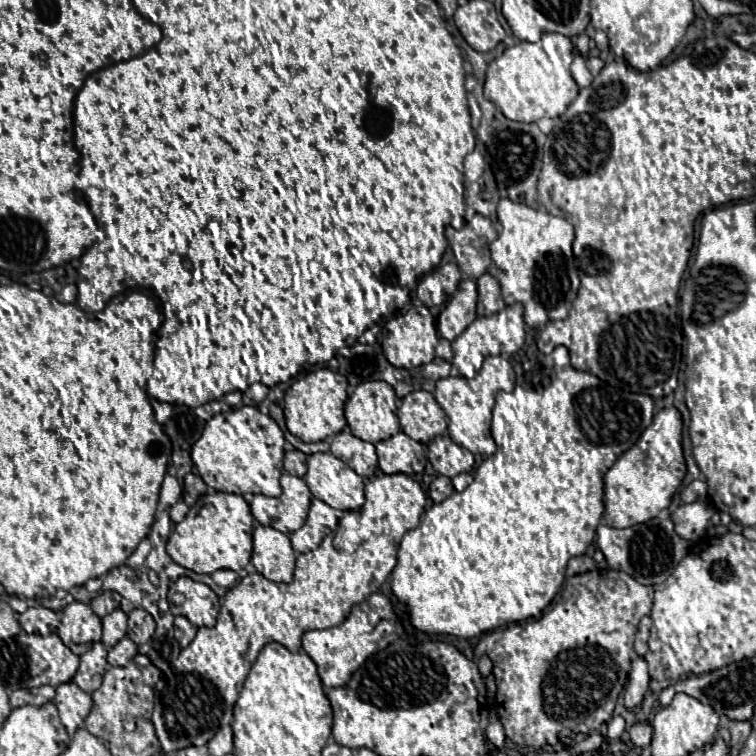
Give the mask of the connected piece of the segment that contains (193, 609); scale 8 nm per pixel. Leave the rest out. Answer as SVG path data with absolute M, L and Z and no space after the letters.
M179 577L175 581L175 591L185 597L181 605L171 605L173 615L187 617L195 627L213 627L219 615L219 597L205 583L193 581L189 577Z

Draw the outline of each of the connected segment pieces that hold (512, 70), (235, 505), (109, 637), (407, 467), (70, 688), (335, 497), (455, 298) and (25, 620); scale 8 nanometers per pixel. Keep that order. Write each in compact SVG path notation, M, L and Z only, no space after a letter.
M557 35L557 57L543 51L541 39L535 43L518 40L513 47L505 49L501 57L489 63L483 87L485 97L493 101L511 121L533 123L541 117L559 117L579 93L579 87L569 71L573 49L575 45L570 38L561 35Z
M207 493L201 495L189 509L187 517L177 523L167 541L171 559L195 573L213 573L217 569L241 571L251 559L253 547L253 515L247 501L235 493Z
M115 609L113 613L105 615L101 621L103 621L101 643L105 645L105 649L111 649L119 639L127 635L127 615L121 609Z
M397 433L377 445L379 469L383 473L405 473L405 475L421 475L427 465L423 444L409 439L405 433Z
M75 681L59 685L53 703L57 705L59 715L61 715L61 723L65 725L65 729L71 737L75 735L75 731L79 727L83 727L83 721L93 707L91 695L81 691Z
M333 453L309 455L305 483L317 499L333 509L353 511L365 503L363 479Z
M463 279L457 291L447 299L443 311L437 319L437 329L443 339L453 341L459 337L473 321L477 307L477 285L473 279Z
M43 606L32 607L20 614L18 621L29 634L39 631L41 635L47 635L57 628L61 621L61 613Z

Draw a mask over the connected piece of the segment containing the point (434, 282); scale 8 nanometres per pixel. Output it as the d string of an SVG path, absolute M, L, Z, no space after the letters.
M437 269L421 279L421 283L419 283L419 299L421 299L427 307L445 303L447 297L445 297L445 293L443 293L443 287L441 287Z

